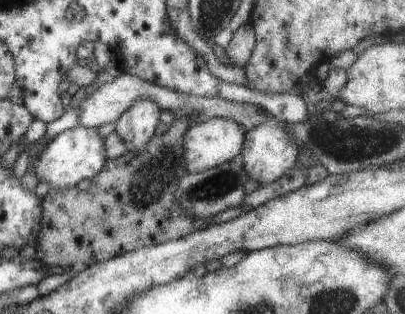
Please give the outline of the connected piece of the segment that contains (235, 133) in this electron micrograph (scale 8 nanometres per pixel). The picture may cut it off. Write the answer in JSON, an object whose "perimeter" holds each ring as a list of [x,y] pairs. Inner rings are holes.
{"perimeter":[[[213,117],[190,124],[183,133],[181,153],[186,173],[205,171],[238,157],[243,135],[243,127],[229,119]]]}

